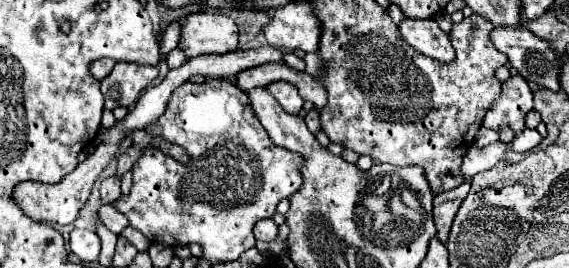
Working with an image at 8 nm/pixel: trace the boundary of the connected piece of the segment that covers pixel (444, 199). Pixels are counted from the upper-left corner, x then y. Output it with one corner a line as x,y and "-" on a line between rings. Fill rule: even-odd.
462,183
460,187
450,189
450,191
444,191
444,193
438,193
434,197
434,223
436,223
436,229
438,229
438,235
436,237
442,243
448,241
450,225
452,225
452,221
456,217
458,207
466,199
468,191
470,191
470,183

